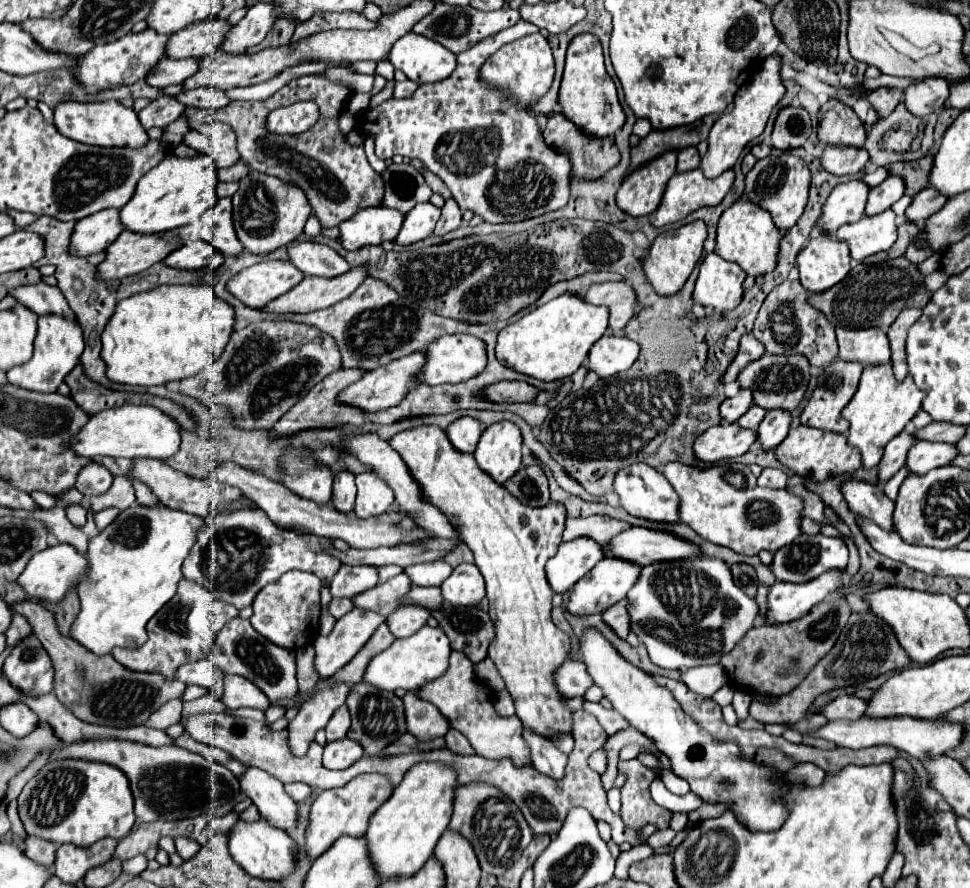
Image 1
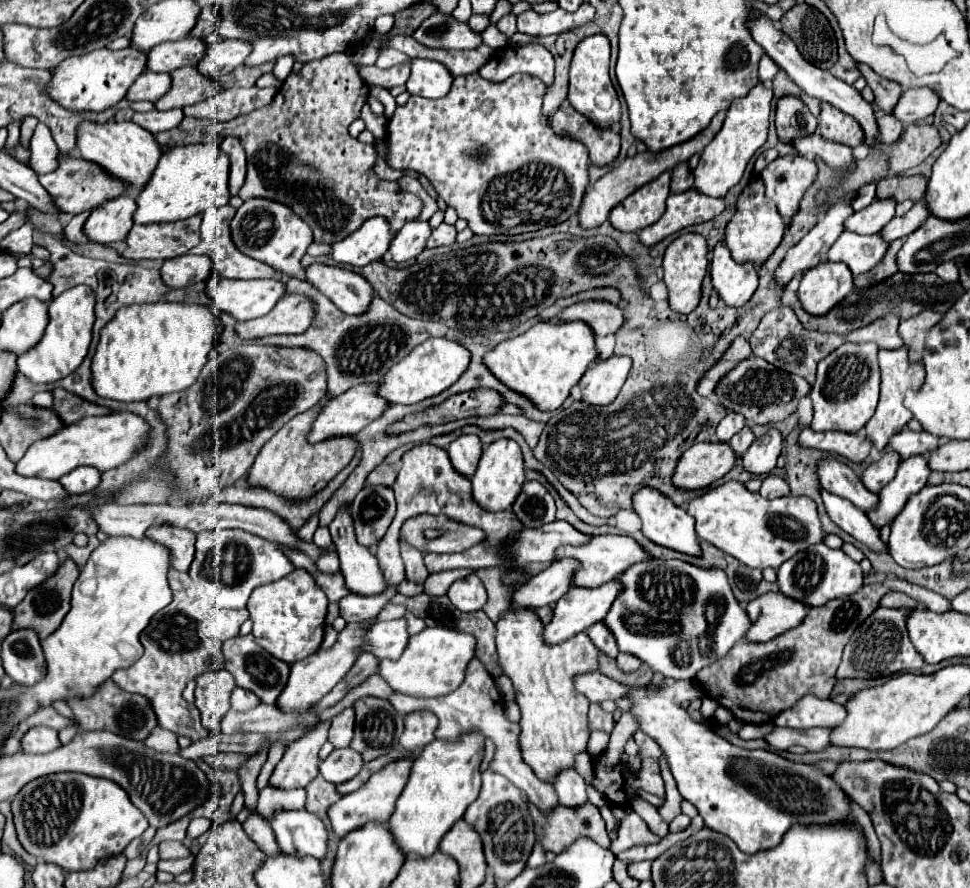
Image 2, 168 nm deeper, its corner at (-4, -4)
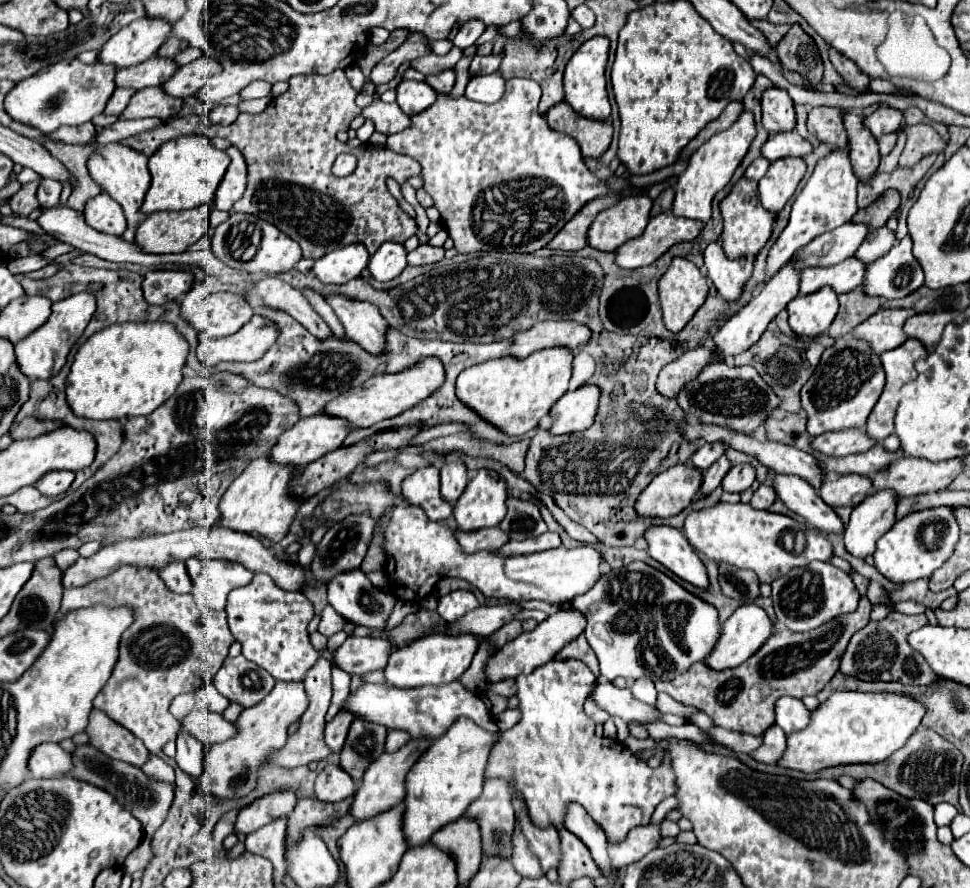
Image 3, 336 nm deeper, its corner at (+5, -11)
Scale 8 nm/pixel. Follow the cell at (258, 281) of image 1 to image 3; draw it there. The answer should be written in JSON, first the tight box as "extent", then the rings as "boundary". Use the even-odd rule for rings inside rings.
{"extent":[181,288,253,338],"boundary":[[[193,288],[185,294],[183,304],[181,304],[181,318],[193,326],[197,332],[205,332],[211,338],[225,338],[233,332],[237,332],[241,328],[241,324],[245,324],[245,320],[249,320],[253,316],[253,308],[237,294],[231,292],[217,292],[217,294],[209,294],[207,298],[201,300],[201,292],[193,292]]]}

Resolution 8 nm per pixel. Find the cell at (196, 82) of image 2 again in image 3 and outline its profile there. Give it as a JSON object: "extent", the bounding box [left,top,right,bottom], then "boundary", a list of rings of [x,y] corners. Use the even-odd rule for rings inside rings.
{"extent":[119,88,183,120],"boundary":[[[145,88],[137,90],[133,98],[129,100],[127,108],[121,112],[119,120],[133,120],[133,118],[159,118],[169,120],[177,116],[181,110],[183,100],[177,100],[173,96],[165,96],[161,88]]]}

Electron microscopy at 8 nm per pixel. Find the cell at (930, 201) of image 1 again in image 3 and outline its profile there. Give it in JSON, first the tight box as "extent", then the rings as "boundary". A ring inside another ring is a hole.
{"extent":[853,226,895,264],"boundary":[[[887,226],[877,228],[875,232],[867,234],[867,238],[863,240],[863,244],[857,248],[853,256],[863,264],[871,264],[877,258],[881,258],[893,246],[893,242],[895,242],[895,232],[891,232]]]}

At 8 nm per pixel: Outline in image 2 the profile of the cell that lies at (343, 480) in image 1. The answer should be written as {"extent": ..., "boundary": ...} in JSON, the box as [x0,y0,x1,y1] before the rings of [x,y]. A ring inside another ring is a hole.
{"extent":[328,505,386,593],"boundary":[[[342,505],[334,521],[328,525],[332,541],[340,555],[340,571],[352,593],[380,593],[386,587],[376,557],[368,547],[358,545],[350,505]]]}

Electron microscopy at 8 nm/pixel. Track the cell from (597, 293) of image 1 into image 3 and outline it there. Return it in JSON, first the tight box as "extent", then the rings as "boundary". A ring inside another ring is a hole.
{"extent":[507,320,591,360],"boundary":[[[569,320],[537,322],[529,330],[517,332],[513,336],[513,344],[507,350],[507,354],[521,360],[543,348],[563,346],[569,350],[577,350],[581,344],[589,342],[589,336],[591,330],[577,322],[569,322]]]}

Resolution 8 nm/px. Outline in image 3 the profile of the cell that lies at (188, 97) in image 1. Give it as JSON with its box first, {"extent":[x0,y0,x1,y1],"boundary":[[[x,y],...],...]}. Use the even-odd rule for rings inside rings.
{"extent":[209,106,239,124],"boundary":[[[215,106],[211,112],[209,112],[209,120],[213,124],[233,124],[239,116],[239,108],[237,106]]]}

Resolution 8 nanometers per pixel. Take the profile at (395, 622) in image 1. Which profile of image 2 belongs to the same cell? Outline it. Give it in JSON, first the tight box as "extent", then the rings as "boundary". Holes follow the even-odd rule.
{"extent":[364,617,410,659],"boundary":[[[400,617],[388,623],[376,623],[370,629],[364,647],[374,655],[378,655],[378,659],[386,659],[386,657],[398,659],[406,649],[408,639],[410,635],[408,635],[406,617]]]}

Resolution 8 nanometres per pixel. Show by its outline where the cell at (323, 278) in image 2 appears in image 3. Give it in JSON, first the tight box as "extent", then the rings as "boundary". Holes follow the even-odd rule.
{"extent":[327,296,389,356],"boundary":[[[329,296],[327,302],[335,308],[335,314],[343,322],[347,336],[365,352],[373,356],[387,352],[385,334],[389,330],[389,324],[373,304],[345,300],[345,296]]]}

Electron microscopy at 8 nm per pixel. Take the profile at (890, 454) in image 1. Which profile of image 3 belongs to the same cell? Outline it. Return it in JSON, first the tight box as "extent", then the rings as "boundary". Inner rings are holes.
{"extent":[817,474,871,508],"boundary":[[[845,474],[845,476],[833,476],[831,480],[825,478],[821,482],[821,488],[817,490],[817,496],[825,500],[831,508],[839,506],[857,506],[867,498],[871,492],[869,478],[857,476],[857,474]]]}

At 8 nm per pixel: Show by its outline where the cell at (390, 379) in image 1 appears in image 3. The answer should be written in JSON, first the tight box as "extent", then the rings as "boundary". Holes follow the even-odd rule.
{"extent":[269,414,351,468],"boundary":[[[317,414],[317,416],[309,416],[305,420],[299,420],[297,424],[293,424],[289,430],[285,430],[277,442],[273,444],[271,452],[269,452],[269,460],[273,464],[281,464],[281,466],[293,466],[293,468],[303,468],[315,460],[319,460],[321,456],[325,456],[327,452],[337,450],[345,436],[351,432],[351,428],[343,422],[343,420],[333,420],[331,416],[325,414]]]}

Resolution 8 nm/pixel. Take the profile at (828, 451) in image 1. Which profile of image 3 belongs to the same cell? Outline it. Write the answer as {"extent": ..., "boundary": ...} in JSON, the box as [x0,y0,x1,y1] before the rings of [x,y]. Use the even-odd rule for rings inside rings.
{"extent":[813,428,875,456],"boundary":[[[849,428],[841,432],[825,432],[813,438],[813,448],[825,456],[849,456],[873,448],[875,440],[861,428]]]}

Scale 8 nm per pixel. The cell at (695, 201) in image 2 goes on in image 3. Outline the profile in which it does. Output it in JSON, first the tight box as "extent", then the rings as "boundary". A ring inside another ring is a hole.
{"extent":[617,212,703,270],"boundary":[[[671,212],[659,214],[649,220],[645,232],[617,248],[617,266],[635,270],[653,264],[673,244],[691,242],[699,236],[703,224],[695,220],[677,218]]]}

